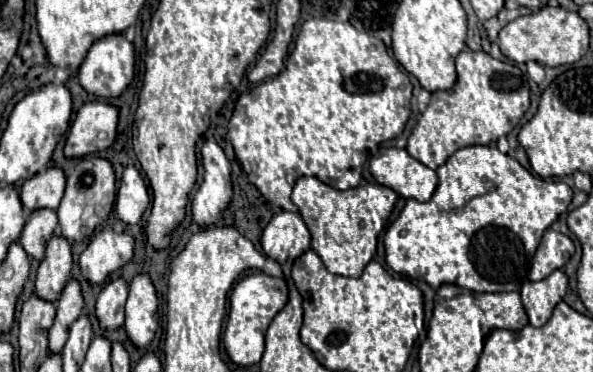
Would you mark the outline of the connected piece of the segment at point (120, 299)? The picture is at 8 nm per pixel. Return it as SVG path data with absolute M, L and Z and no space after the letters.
M122 279L110 281L100 291L96 301L96 317L102 329L116 331L124 325L124 305L128 297L128 285Z

